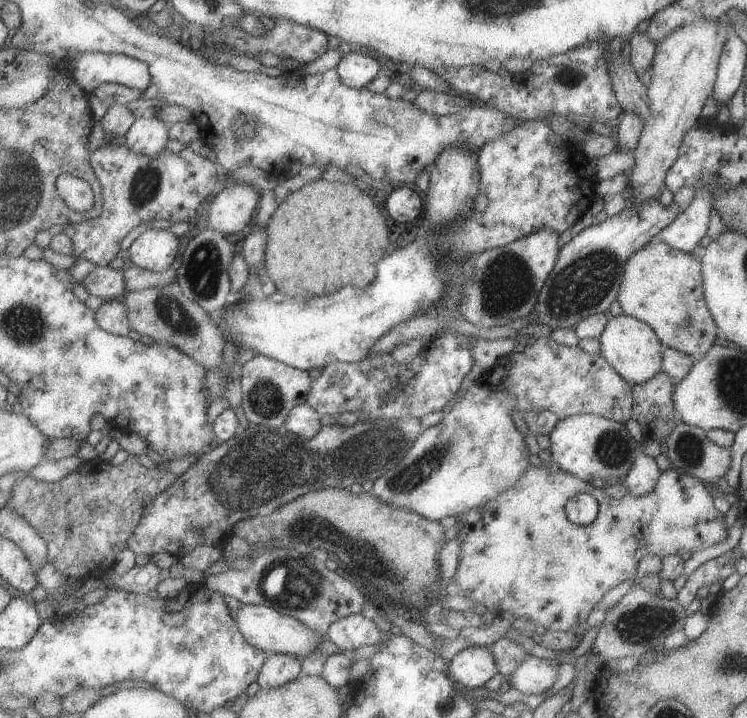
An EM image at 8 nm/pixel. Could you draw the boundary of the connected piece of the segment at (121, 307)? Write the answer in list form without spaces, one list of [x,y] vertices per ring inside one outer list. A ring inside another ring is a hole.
[[[123,298],[105,301],[97,310],[97,318],[102,328],[112,334],[128,337],[134,331],[128,316],[128,304]]]

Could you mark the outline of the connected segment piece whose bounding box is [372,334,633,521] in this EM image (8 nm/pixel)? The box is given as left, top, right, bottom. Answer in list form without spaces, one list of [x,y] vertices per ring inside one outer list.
[[[537,334],[531,347],[524,352],[500,358],[492,369],[476,379],[468,390],[464,390],[462,398],[458,398],[455,407],[443,421],[426,430],[416,440],[414,448],[402,460],[402,464],[375,481],[372,492],[386,500],[386,504],[414,510],[435,521],[444,520],[447,516],[457,518],[460,514],[468,514],[470,510],[484,508],[490,500],[496,500],[500,494],[510,490],[532,468],[533,454],[527,437],[516,426],[514,412],[549,410],[559,420],[572,415],[594,413],[625,424],[632,419],[632,407],[632,384],[626,382],[601,354],[589,354],[579,346],[556,344],[552,337]]]

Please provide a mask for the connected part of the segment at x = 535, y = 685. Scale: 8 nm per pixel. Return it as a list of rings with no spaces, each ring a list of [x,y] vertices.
[[[529,655],[526,664],[522,668],[518,668],[518,672],[510,677],[513,686],[525,694],[541,694],[546,693],[558,679],[559,666],[553,665],[552,660]]]

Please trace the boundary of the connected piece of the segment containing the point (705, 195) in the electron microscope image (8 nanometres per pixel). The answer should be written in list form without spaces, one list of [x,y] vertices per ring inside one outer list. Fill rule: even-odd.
[[[704,187],[697,189],[690,205],[680,213],[668,226],[665,226],[654,238],[652,244],[660,240],[668,246],[690,253],[708,232],[711,218],[712,194]]]

